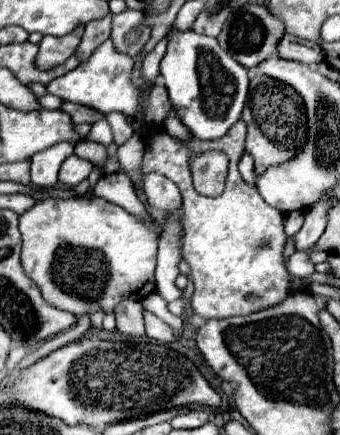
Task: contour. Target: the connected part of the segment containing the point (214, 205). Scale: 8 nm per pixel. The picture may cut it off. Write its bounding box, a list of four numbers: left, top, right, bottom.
[141,120,289,320]

